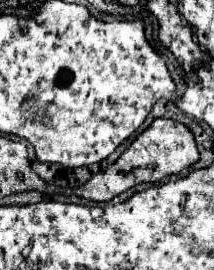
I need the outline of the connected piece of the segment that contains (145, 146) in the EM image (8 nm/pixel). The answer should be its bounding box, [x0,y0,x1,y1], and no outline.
[76,118,198,202]

